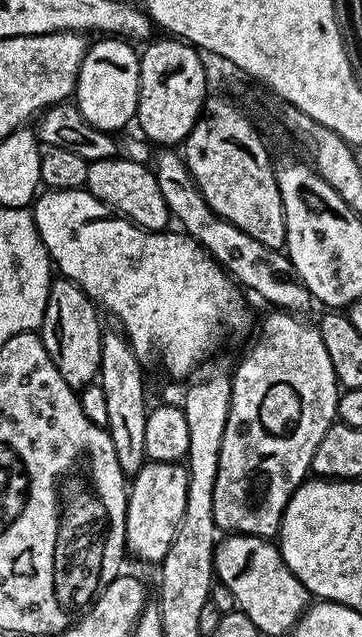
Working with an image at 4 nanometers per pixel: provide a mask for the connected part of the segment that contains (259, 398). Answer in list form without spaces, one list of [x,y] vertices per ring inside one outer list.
[[[278,309],[268,310],[268,315],[263,319],[263,336],[256,341],[251,347],[251,352],[244,357],[239,363],[239,368],[234,368],[231,376],[231,404],[229,405],[229,421],[225,421],[225,438],[221,441],[221,461],[217,461],[217,485],[213,485],[213,521],[215,522],[216,528],[223,533],[234,533],[236,535],[260,535],[262,539],[271,539],[272,537],[278,536],[279,526],[283,520],[283,514],[285,509],[289,505],[289,501],[293,497],[295,490],[305,482],[308,478],[309,472],[311,471],[311,462],[313,457],[317,453],[317,445],[321,445],[321,437],[325,437],[325,433],[331,428],[331,424],[336,422],[339,413],[339,396],[341,394],[341,388],[337,377],[333,373],[333,361],[329,361],[329,352],[325,349],[325,341],[321,341],[321,333],[319,332],[318,326],[314,322],[302,323],[298,314],[290,311],[281,311]]]

